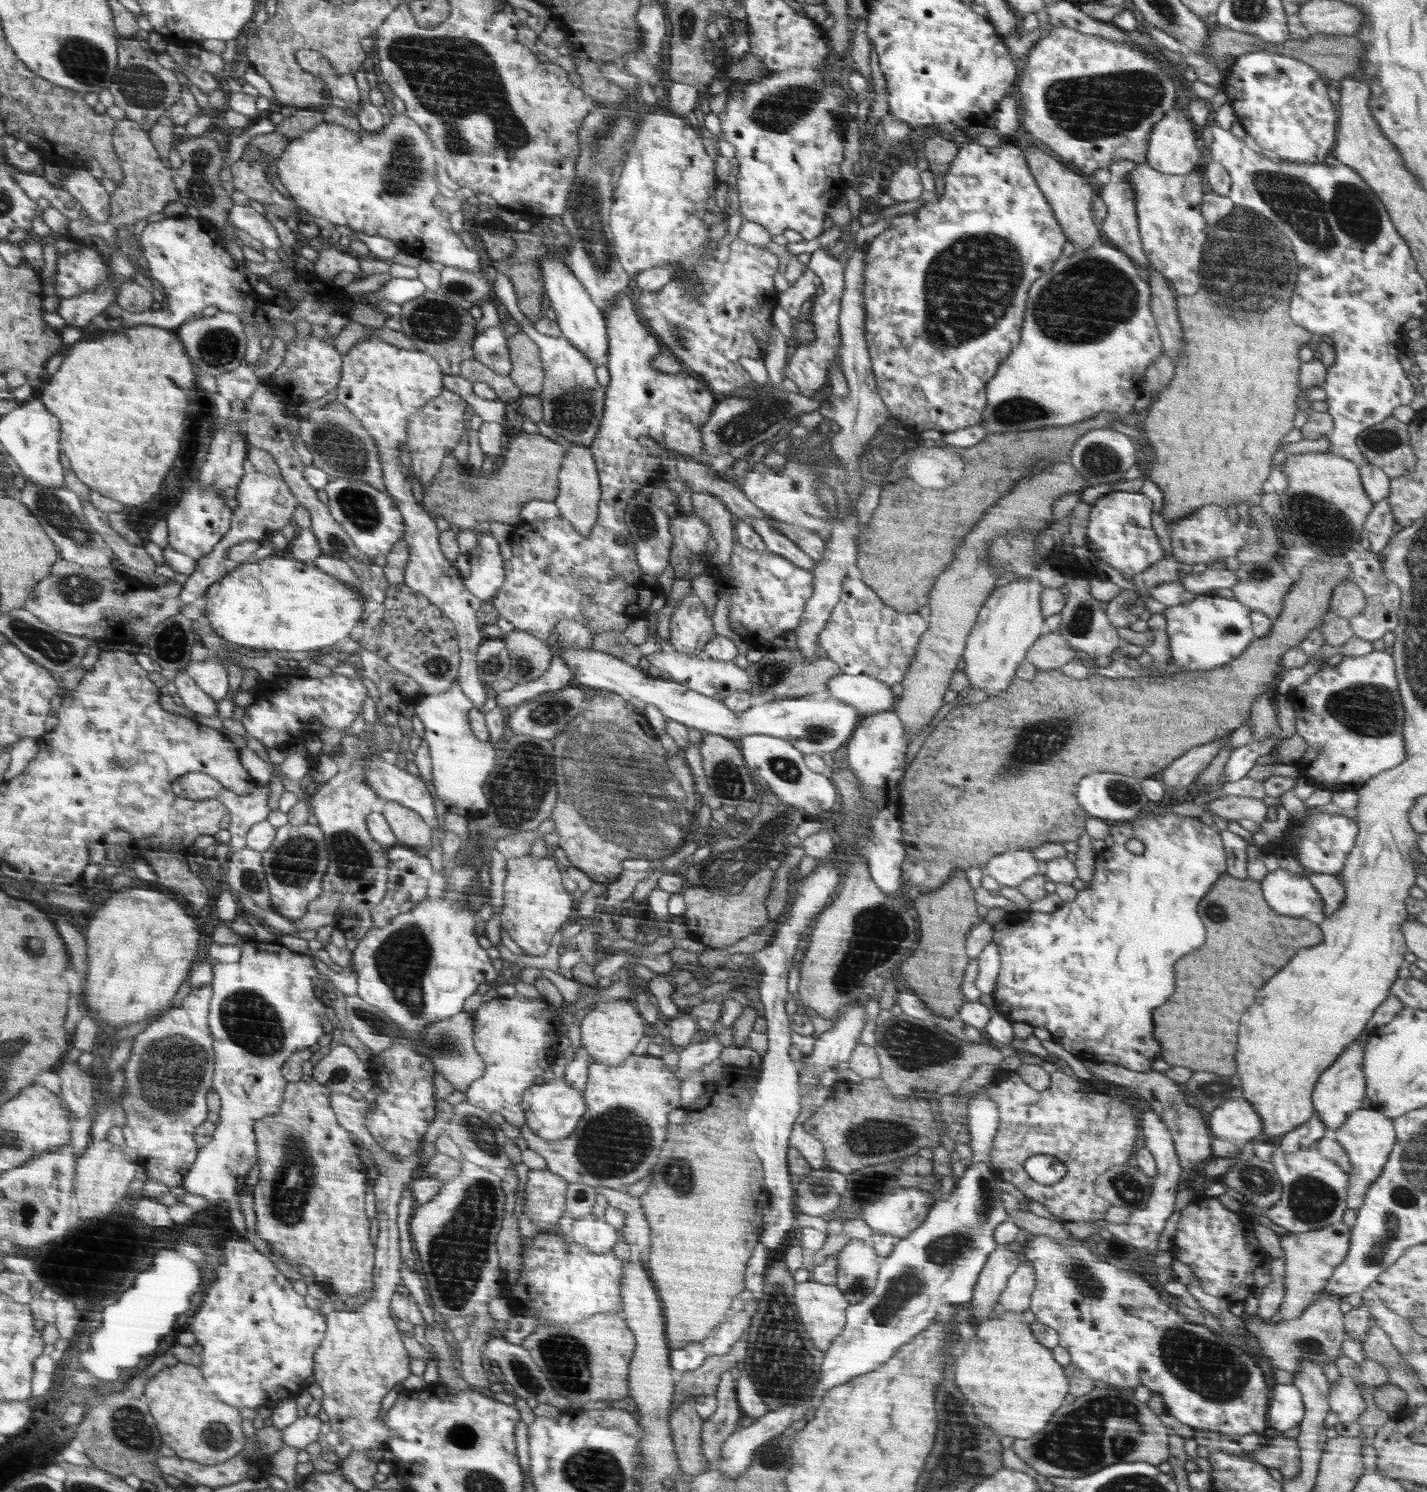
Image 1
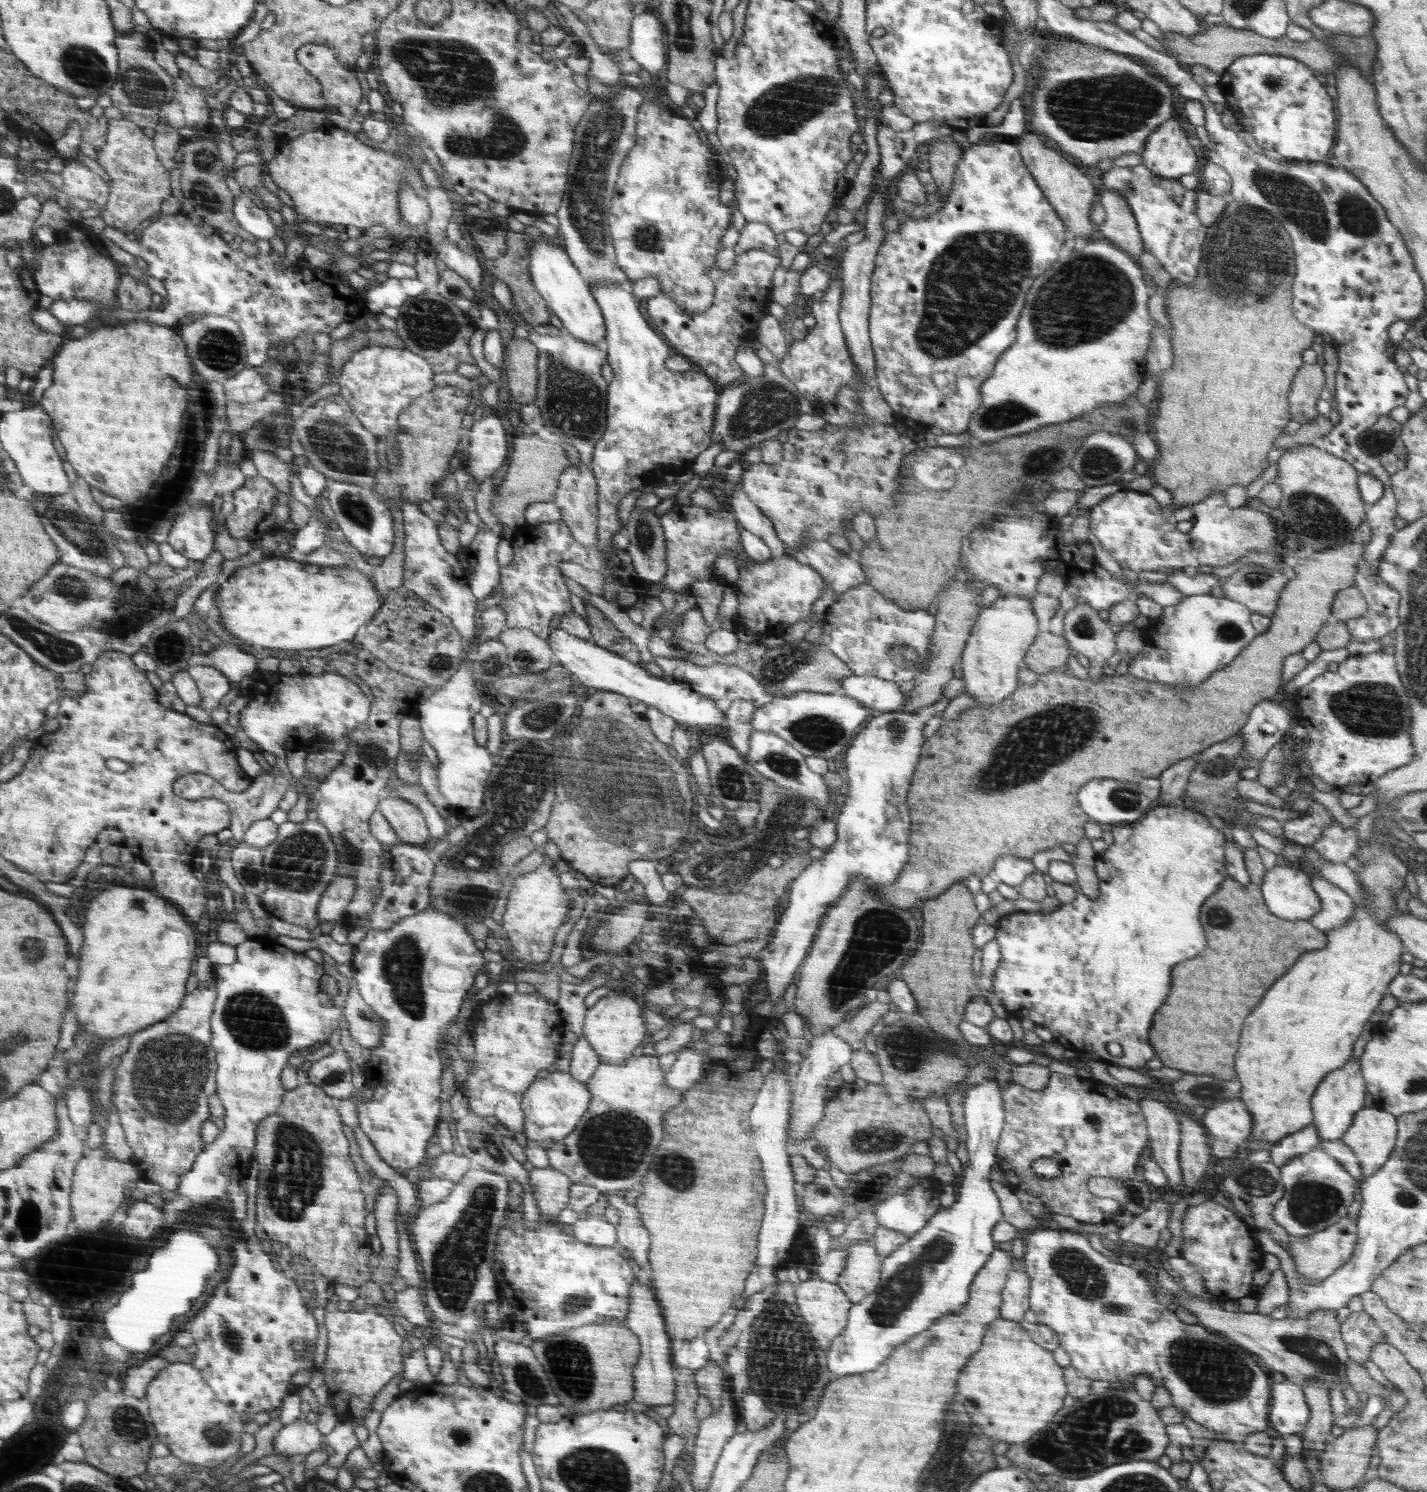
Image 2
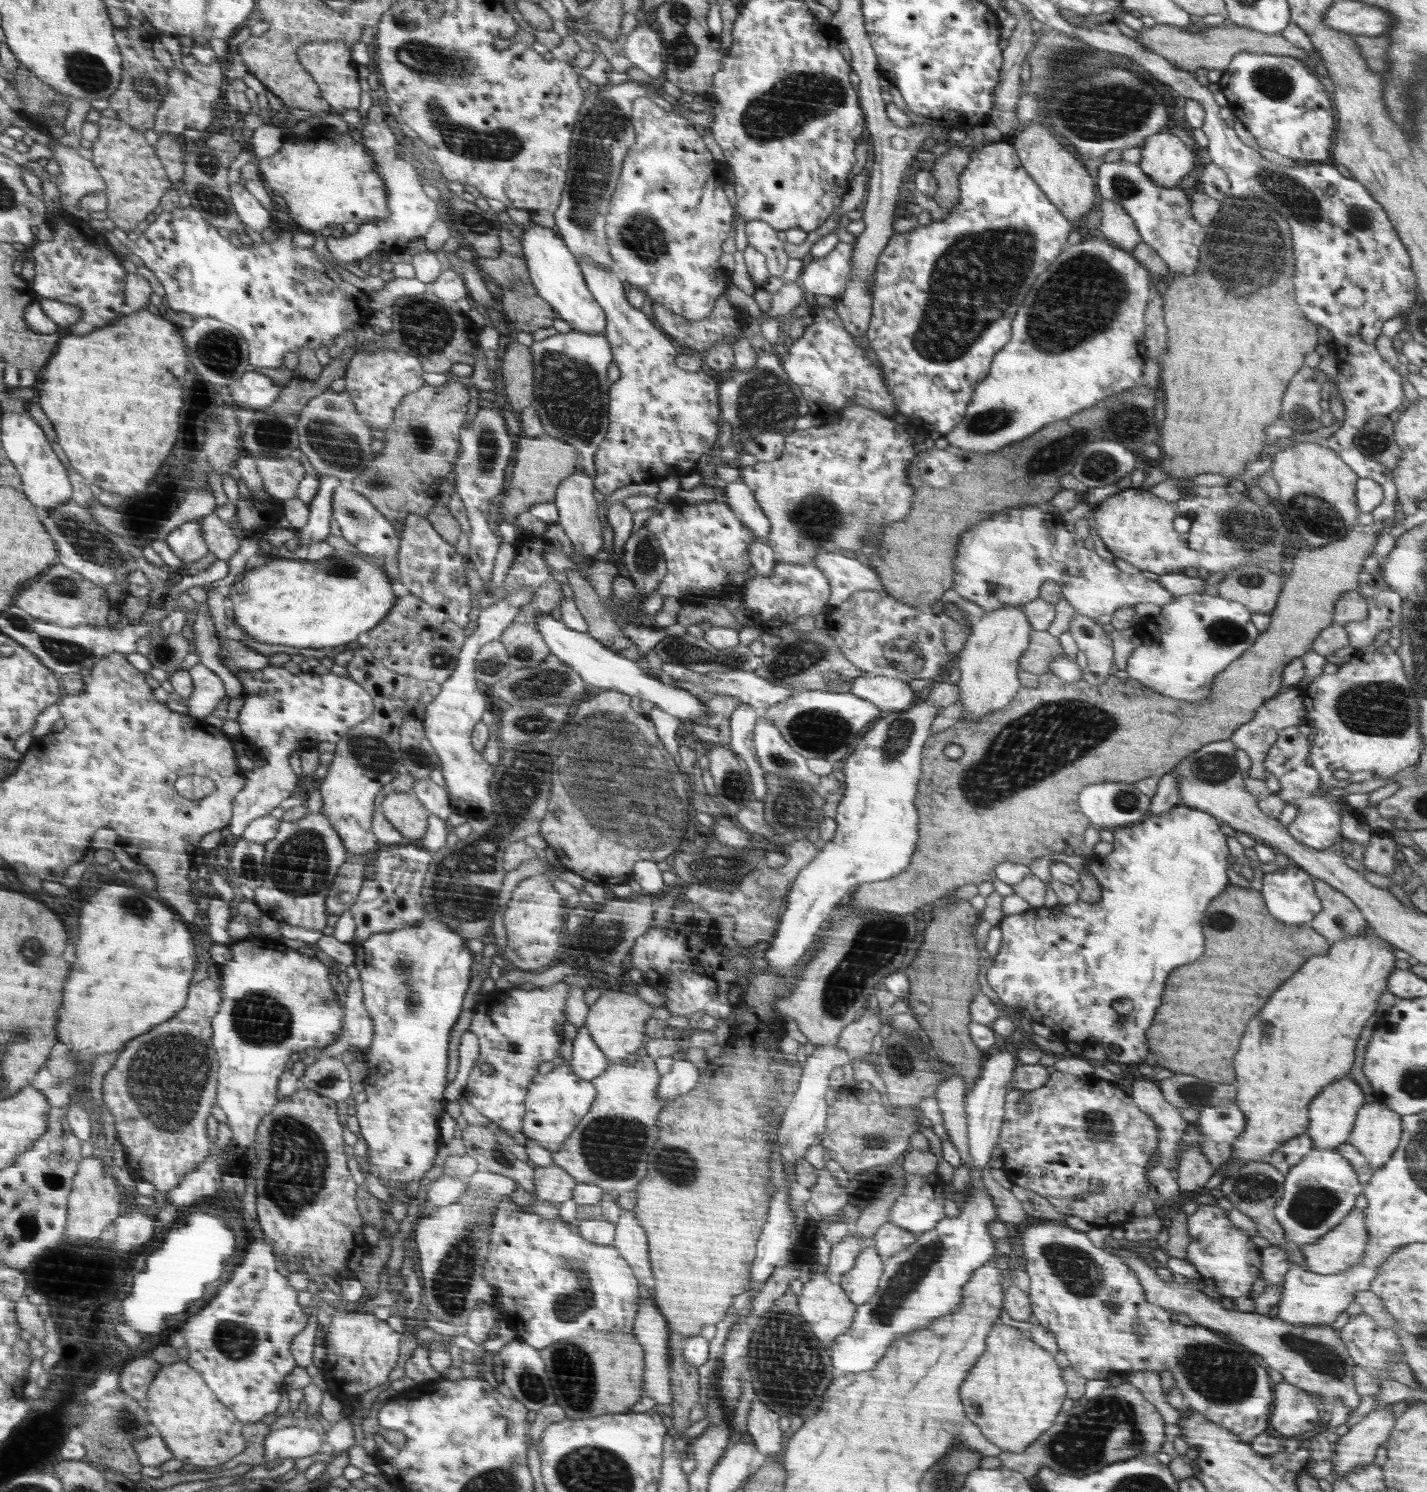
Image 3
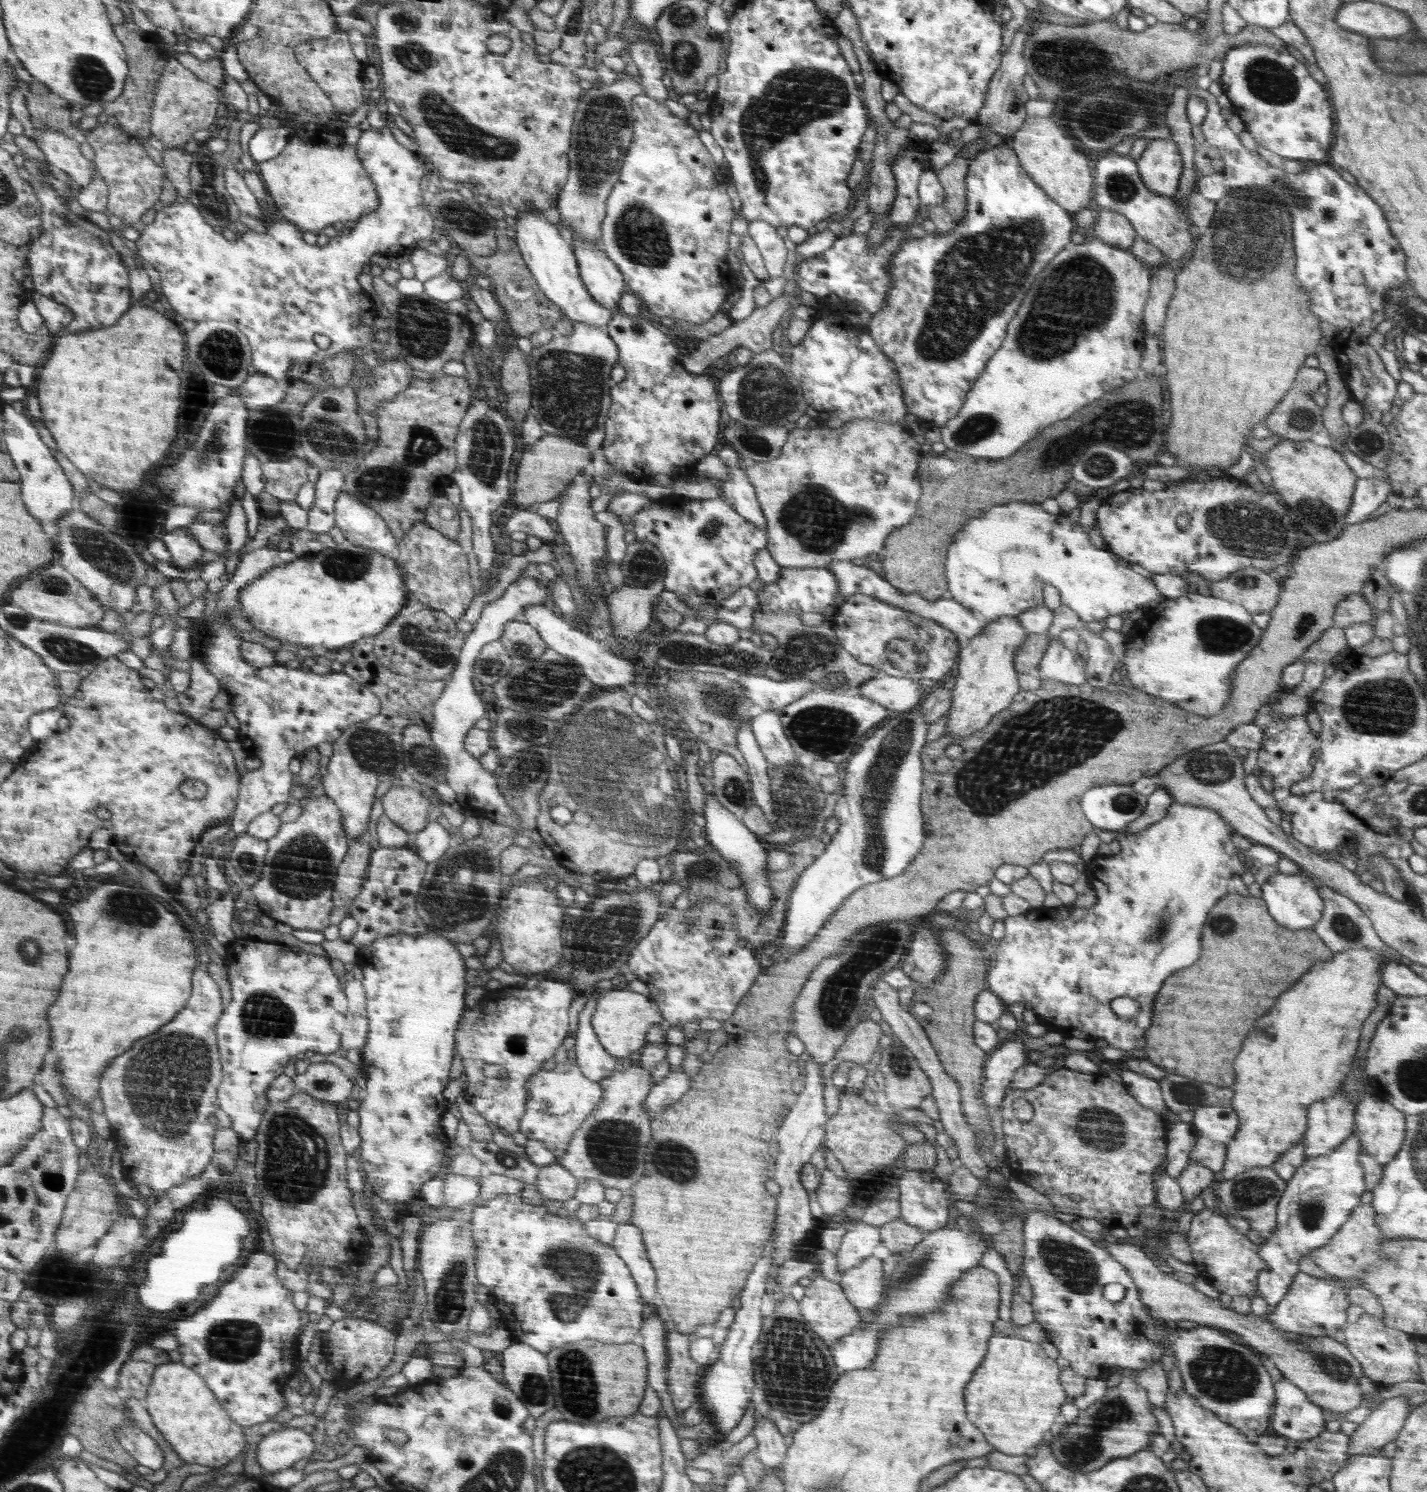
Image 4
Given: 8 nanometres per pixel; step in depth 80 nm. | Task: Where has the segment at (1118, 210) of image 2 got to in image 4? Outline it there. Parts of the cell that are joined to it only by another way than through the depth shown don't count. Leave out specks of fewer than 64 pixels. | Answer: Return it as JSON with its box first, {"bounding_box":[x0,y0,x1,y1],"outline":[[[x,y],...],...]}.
{"bounding_box":[1092,208,1138,250],"outline":[[[1107,208],[1098,209],[1098,213],[1097,222],[1092,226],[1094,228],[1092,236],[1128,250],[1129,246],[1132,246],[1138,238],[1130,221],[1122,214],[1112,212]]]}

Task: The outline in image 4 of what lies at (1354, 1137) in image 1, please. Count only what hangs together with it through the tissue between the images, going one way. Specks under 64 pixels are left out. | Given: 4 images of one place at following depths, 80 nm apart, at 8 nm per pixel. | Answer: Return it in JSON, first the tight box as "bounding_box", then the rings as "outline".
{"bounding_box":[1355,1096,1405,1166],"outline":[[[1376,1096],[1363,1097],[1355,1108],[1355,1130],[1361,1148],[1384,1166],[1392,1162],[1405,1139],[1405,1114]]]}

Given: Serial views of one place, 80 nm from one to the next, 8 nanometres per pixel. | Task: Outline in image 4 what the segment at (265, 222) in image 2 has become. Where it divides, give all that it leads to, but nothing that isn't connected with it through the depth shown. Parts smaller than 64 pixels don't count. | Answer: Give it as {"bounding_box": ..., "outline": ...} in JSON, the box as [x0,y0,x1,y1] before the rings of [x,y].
{"bounding_box":[225,164,262,220],"outline":[[[228,164],[225,177],[228,192],[231,194],[239,211],[260,220],[262,211],[260,203],[258,203],[259,200],[248,189],[248,186],[244,182],[242,172],[235,168],[233,164]]]}

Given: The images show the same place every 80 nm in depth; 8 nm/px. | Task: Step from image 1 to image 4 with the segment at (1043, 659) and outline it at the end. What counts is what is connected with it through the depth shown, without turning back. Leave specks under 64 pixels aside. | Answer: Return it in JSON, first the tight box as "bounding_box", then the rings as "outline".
{"bounding_box":[1014,633,1052,674],"outline":[[[1027,633],[1024,644],[1016,652],[1014,664],[1016,671],[1019,674],[1033,673],[1040,666],[1040,662],[1050,648],[1050,644],[1052,644],[1052,637],[1048,633]]]}

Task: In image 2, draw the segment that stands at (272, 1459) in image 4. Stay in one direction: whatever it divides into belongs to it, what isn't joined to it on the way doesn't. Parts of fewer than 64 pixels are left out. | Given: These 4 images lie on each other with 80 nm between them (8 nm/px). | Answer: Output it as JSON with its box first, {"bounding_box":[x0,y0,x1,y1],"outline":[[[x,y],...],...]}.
{"bounding_box":[273,1421,325,1454],"outline":[[[308,1421],[284,1425],[273,1437],[273,1454],[304,1454],[325,1448],[322,1440],[322,1430],[316,1424]]]}

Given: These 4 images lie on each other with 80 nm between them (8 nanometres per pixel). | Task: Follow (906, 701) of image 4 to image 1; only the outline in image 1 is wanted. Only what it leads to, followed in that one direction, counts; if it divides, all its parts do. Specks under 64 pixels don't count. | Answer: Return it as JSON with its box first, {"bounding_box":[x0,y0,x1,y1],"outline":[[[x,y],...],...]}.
{"bounding_box":[824,672,898,716],"outline":[[[840,672],[833,676],[827,685],[829,689],[824,695],[854,705],[862,716],[889,711],[898,698],[892,693],[891,685],[868,675],[849,675]]]}

